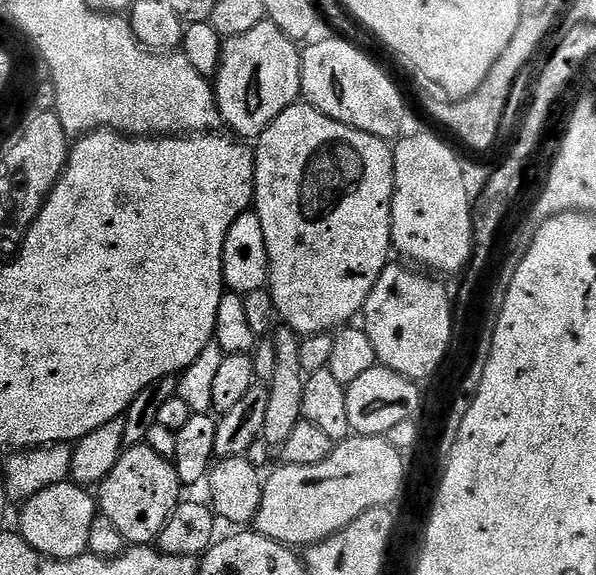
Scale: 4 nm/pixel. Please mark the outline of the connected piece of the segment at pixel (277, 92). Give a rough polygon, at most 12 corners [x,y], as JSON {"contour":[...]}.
{"contour":[[267,19],[229,37],[221,122],[260,138],[301,100],[301,46]]}

